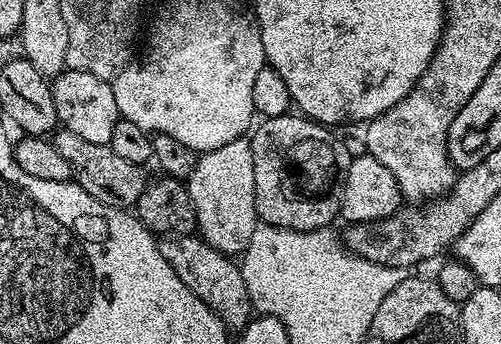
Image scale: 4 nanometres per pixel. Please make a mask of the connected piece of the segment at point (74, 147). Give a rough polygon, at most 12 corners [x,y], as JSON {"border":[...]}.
{"border":[[63,129],[50,142],[99,203],[131,208],[150,182],[109,144]]}

